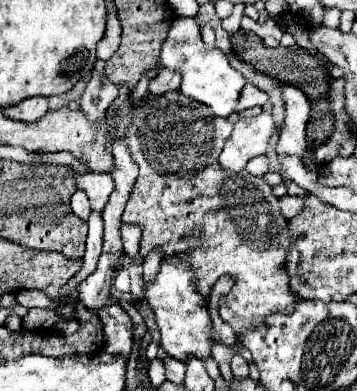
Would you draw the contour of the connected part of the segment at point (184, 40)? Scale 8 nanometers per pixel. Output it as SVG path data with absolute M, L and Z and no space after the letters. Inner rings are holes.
M175 17L169 35L165 37L165 41L161 43L161 55L159 61L163 67L179 71L181 73L181 87L179 91L183 95L187 95L189 99L195 99L199 103L205 103L207 107L211 107L211 111L217 117L227 117L235 111L239 93L245 85L245 79L239 71L235 71L229 61L227 55L217 49L217 47L209 47L199 33L199 27L195 23L195 19L191 17Z

